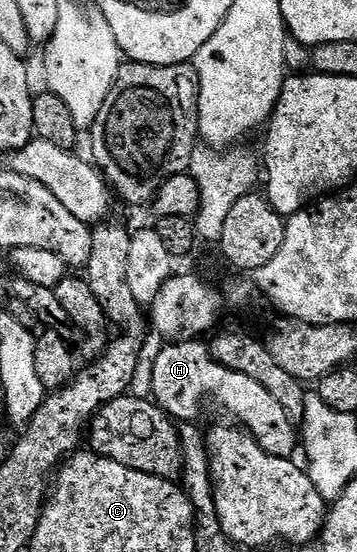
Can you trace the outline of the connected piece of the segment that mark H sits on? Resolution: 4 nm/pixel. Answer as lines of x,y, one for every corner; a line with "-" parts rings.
202,340
177,341
164,344
164,349
151,365
151,389
153,400
168,417
176,422
195,423
203,409
203,397
216,401
231,418
253,435
253,439
269,455
278,457
296,456
301,445
301,433
296,422
285,415
285,407
261,387
261,383
241,375
215,361
210,348

